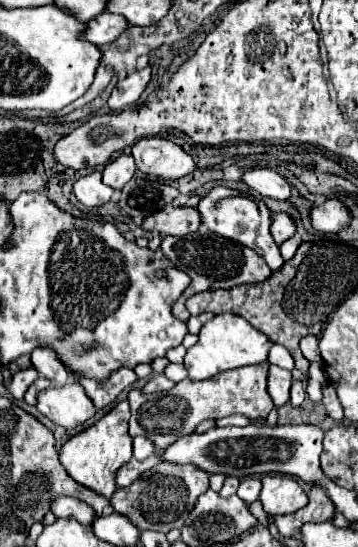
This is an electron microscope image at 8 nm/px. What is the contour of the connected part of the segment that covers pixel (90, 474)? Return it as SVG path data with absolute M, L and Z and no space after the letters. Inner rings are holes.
M128 400L118 402L108 414L104 414L96 424L90 428L74 434L60 450L60 462L66 472L86 488L110 498L118 488L114 478L120 466L124 466L132 458L132 436L128 434L128 420L130 420L130 406Z

